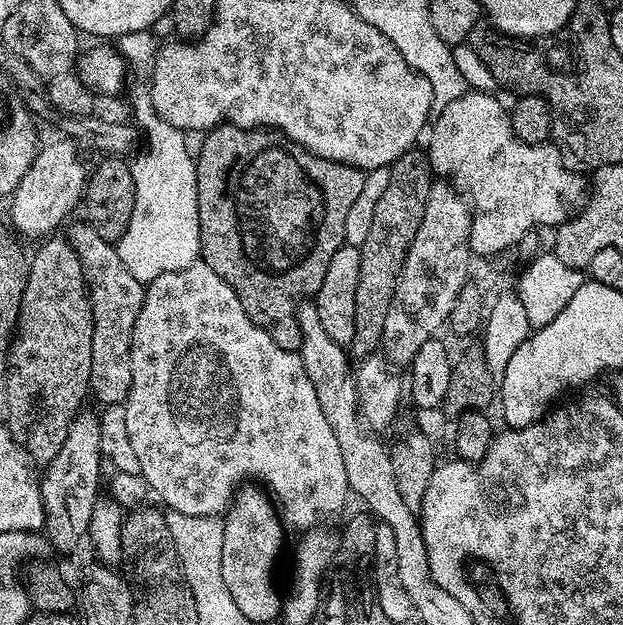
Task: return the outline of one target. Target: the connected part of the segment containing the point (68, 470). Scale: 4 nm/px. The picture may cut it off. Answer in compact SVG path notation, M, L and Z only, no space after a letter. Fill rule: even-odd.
M80 411L76 415L76 419L68 431L68 439L64 439L64 447L60 447L60 452L56 455L56 459L52 459L49 465L45 466L44 472L40 477L42 502L46 511L45 528L47 530L50 529L50 533L48 532L48 541L53 548L55 545L62 553L72 552L81 541L85 542L87 540L90 532L90 524L92 523L92 511L96 507L98 500L100 500L98 480L102 477L104 458L102 448L100 447L99 414L97 412L86 412Z

